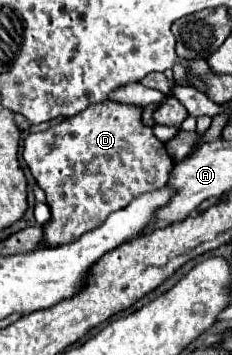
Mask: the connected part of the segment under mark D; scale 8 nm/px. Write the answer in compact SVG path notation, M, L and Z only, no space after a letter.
M104 101L90 105L88 109L64 119L58 125L48 127L40 133L30 133L24 141L24 161L30 167L36 183L42 187L48 199L52 221L44 225L44 243L58 247L76 241L86 231L100 227L106 217L118 209L124 209L136 195L160 189L168 183L174 169L174 161L166 153L162 141L156 139L154 131L140 121L142 109L136 105Z

